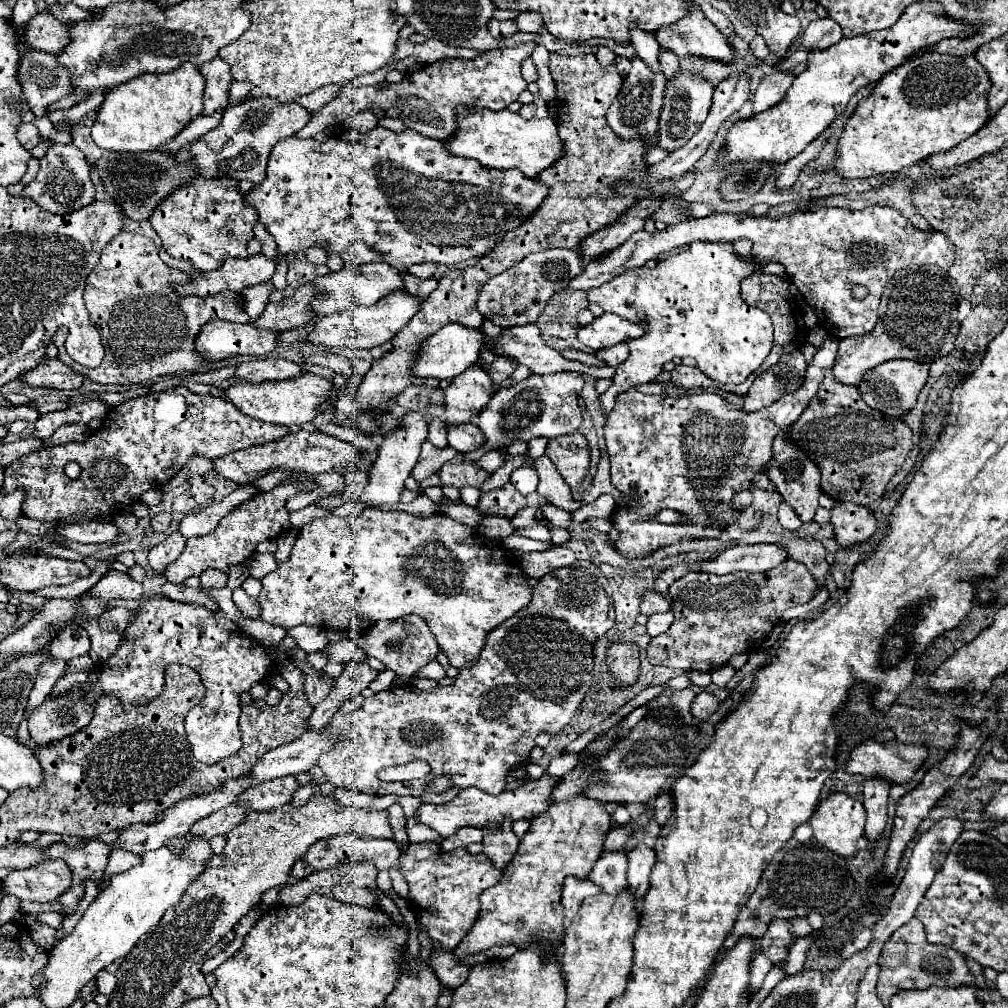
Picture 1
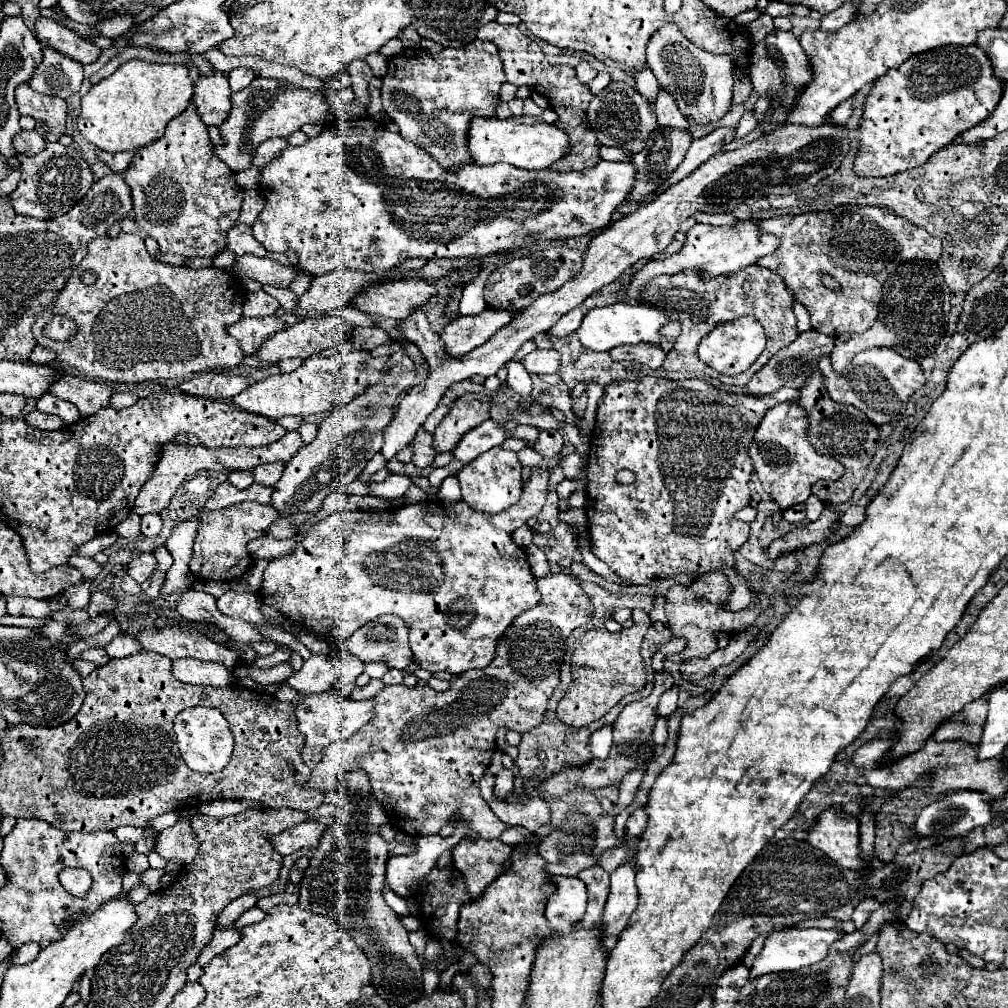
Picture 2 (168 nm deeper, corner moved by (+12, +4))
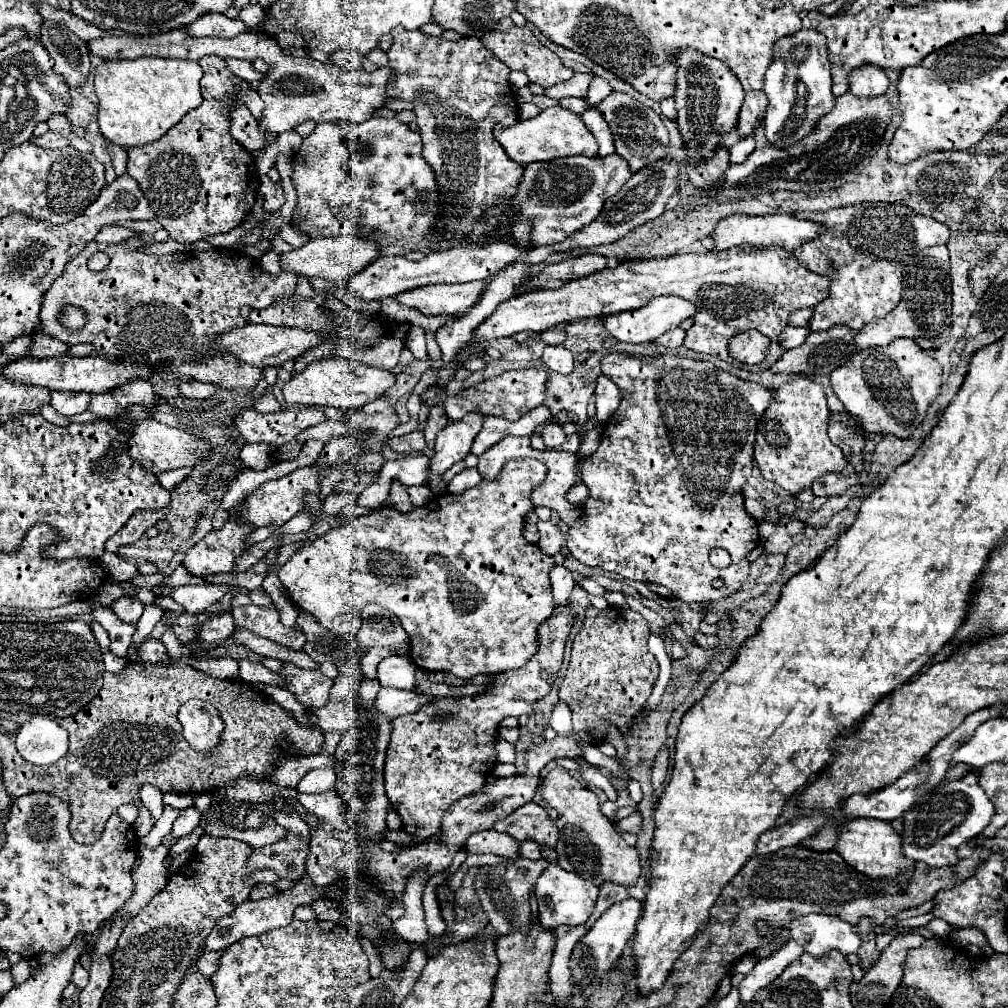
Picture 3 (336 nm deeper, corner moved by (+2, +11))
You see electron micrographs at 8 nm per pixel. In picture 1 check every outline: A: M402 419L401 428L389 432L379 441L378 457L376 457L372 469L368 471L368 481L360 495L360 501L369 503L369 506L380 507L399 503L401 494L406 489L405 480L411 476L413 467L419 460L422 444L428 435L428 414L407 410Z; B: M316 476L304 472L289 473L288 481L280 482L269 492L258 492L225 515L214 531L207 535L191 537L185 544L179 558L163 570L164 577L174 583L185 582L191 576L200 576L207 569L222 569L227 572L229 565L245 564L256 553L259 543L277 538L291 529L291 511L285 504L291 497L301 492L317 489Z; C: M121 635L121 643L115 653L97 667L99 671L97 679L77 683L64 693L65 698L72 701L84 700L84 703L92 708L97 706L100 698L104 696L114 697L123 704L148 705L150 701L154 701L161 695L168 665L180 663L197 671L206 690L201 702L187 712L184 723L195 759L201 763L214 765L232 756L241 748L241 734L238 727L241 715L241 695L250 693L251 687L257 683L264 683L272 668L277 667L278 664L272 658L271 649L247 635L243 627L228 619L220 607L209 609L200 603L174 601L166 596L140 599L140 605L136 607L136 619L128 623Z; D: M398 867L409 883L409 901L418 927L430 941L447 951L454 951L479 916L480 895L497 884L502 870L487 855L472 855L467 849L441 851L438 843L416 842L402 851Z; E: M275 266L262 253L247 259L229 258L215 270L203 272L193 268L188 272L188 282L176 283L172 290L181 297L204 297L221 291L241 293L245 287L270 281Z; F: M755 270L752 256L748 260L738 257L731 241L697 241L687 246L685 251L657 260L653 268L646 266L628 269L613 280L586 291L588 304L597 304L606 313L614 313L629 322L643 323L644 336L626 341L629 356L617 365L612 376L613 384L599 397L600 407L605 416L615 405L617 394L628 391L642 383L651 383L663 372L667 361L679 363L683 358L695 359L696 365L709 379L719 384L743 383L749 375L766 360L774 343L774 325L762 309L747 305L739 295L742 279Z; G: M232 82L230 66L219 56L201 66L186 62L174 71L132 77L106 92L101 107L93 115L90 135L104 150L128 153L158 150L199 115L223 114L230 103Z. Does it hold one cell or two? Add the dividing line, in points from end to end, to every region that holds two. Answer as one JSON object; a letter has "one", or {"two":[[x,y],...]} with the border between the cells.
{"A":"one","B":"one","C":"one","D":"one","E":"one","F":"one","G":{"two":[[198,66],[197,68],[204,81],[202,113]]}}

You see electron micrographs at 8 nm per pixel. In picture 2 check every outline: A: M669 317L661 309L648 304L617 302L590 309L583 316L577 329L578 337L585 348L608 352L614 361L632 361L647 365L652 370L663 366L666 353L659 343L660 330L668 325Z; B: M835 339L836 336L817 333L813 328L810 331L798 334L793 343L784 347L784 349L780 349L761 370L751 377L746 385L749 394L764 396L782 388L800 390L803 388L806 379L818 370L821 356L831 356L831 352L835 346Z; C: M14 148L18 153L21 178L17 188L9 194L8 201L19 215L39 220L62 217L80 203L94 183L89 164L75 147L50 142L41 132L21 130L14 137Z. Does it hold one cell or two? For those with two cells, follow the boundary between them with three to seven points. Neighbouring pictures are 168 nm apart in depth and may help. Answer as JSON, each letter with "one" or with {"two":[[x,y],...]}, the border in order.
{"A":{"two":[[657,344],[652,342],[622,344],[613,347],[608,352]]},"B":"one","C":{"two":[[48,140],[45,148],[35,154],[18,154]]}}

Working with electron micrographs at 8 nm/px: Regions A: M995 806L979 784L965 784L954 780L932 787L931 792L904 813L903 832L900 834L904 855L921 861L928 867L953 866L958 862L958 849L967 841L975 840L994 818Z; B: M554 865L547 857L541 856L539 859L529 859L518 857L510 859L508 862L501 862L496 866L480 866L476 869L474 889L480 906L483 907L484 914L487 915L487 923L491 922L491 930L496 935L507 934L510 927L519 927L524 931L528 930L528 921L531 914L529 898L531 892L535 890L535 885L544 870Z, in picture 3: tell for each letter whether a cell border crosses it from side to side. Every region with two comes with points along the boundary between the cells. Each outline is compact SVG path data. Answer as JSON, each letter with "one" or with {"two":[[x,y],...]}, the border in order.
{"A":"one","B":"one"}

